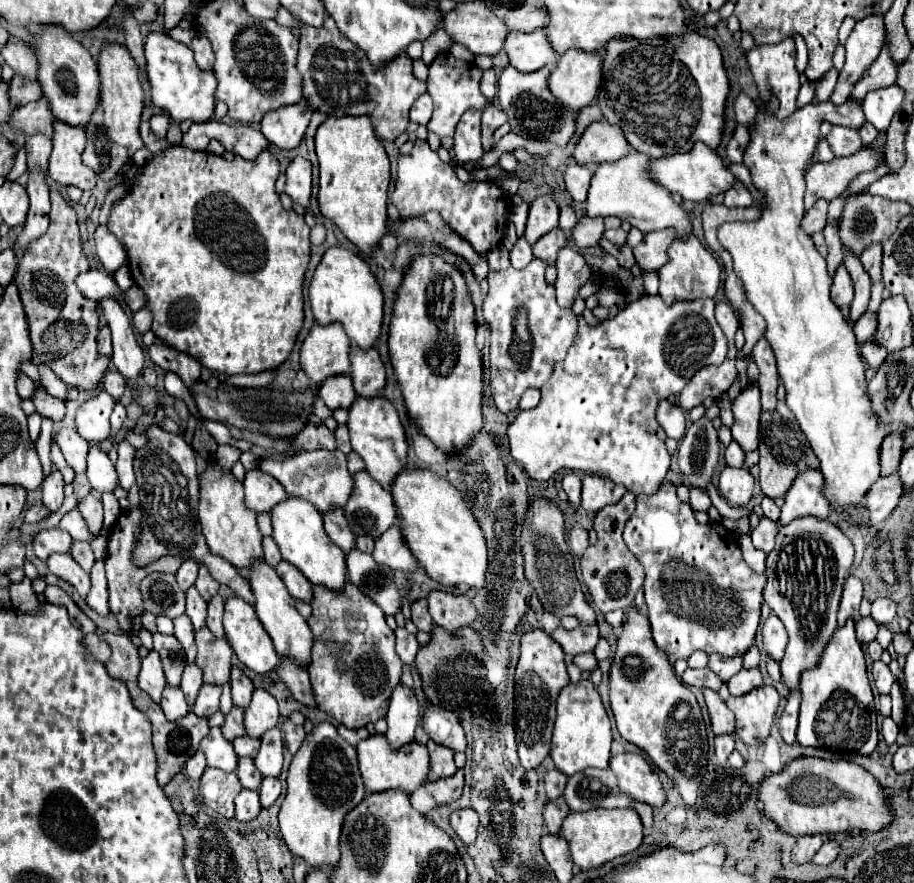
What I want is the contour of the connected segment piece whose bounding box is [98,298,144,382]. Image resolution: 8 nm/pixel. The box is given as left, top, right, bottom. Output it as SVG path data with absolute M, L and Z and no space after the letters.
M104 298L104 302L98 302L98 306L112 332L112 362L126 380L134 382L144 366L144 354L134 336L132 322L126 310L114 298Z

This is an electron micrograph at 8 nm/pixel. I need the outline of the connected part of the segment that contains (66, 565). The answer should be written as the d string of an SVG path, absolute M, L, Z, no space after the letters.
M52 554L46 564L48 564L48 568L50 568L52 574L56 574L58 578L66 580L68 584L72 584L82 598L88 596L90 576L88 576L88 572L84 572L84 570L74 562L74 558L72 558L70 554Z

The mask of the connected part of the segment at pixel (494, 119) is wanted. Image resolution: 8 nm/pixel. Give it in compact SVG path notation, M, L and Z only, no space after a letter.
M488 102L482 110L482 142L488 148L492 132L506 122L506 114L500 110L496 102Z

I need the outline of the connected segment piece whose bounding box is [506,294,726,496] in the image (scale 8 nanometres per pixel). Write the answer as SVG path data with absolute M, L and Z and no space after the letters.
M646 294L596 328L588 326L584 318L578 318L578 340L568 350L564 362L554 366L554 374L542 388L540 404L532 410L520 410L508 426L510 454L534 480L548 480L562 468L586 470L622 484L636 496L654 494L670 468L670 454L656 436L658 422L654 412L658 400L678 394L696 370L708 364L720 364L724 356L726 336L714 320L712 298L666 304L660 294Z

